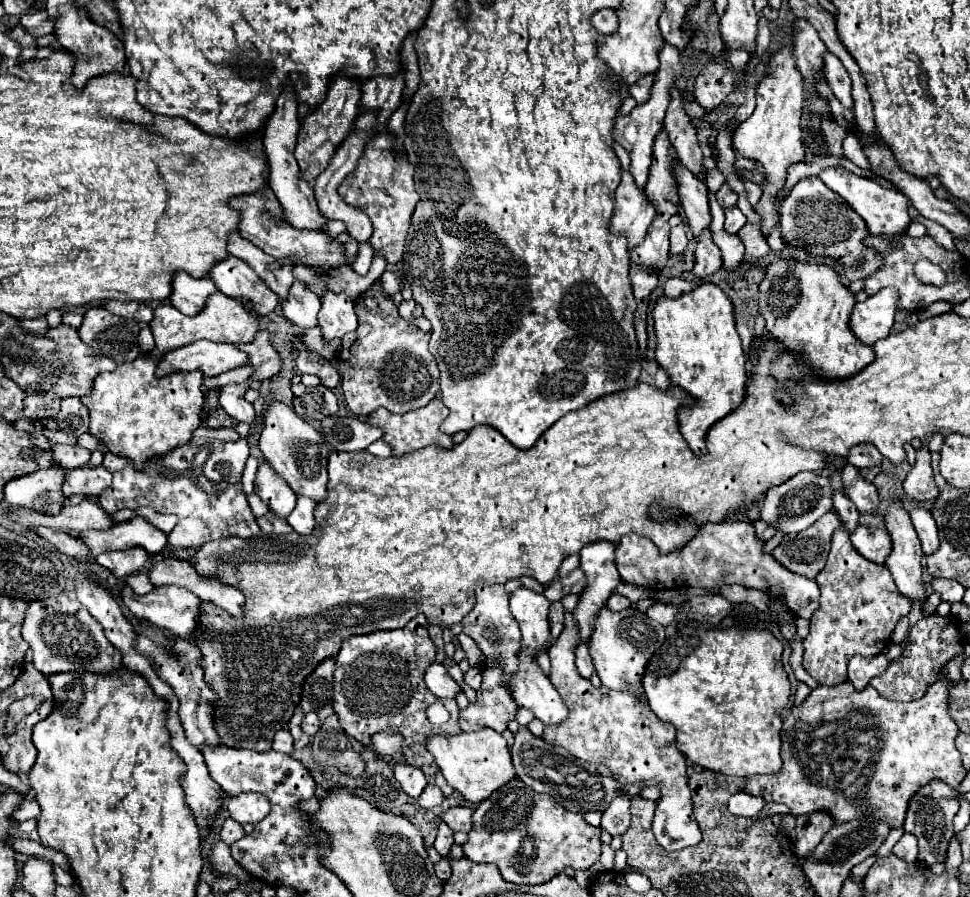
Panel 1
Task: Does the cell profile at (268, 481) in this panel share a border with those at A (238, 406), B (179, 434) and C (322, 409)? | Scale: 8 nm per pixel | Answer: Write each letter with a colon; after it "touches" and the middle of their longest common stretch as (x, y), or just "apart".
A: apart
B: apart
C: apart

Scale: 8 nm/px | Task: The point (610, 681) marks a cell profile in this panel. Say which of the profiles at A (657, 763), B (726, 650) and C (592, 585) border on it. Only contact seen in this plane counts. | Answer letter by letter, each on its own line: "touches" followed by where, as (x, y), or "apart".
A: touches (623, 690)
B: touches (649, 660)
C: touches (594, 625)

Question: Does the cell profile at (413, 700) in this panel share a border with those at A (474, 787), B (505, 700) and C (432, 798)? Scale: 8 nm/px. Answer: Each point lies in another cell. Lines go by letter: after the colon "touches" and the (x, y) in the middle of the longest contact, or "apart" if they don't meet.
A: touches (434, 757)
B: touches (457, 721)
C: touches (438, 787)

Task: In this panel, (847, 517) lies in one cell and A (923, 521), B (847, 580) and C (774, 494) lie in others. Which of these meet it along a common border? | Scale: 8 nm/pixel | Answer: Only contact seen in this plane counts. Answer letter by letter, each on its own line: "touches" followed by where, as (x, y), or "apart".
A: apart
B: touches (845, 529)
C: touches (832, 497)

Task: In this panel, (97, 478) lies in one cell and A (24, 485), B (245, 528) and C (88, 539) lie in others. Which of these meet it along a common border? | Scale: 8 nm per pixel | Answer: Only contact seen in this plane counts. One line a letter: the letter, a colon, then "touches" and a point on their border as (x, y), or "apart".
A: touches (62, 485)
B: touches (111, 478)
C: apart

